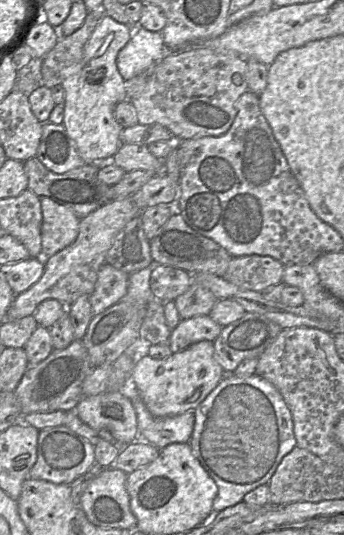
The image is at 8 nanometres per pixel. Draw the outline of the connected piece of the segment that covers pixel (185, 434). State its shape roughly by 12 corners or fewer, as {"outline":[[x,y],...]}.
{"outline":[[135,391],[139,437],[159,449],[189,443],[194,411],[158,418]]}

